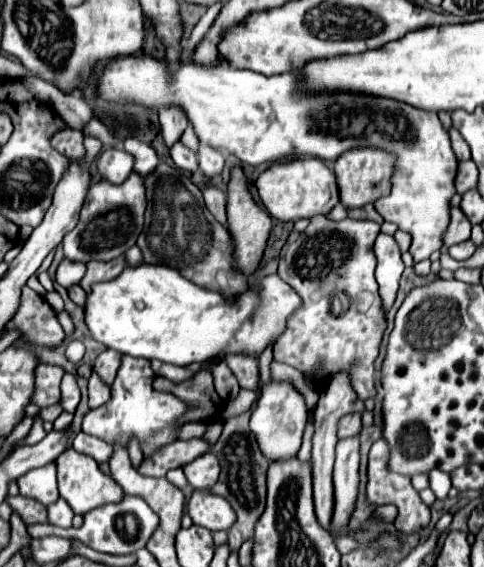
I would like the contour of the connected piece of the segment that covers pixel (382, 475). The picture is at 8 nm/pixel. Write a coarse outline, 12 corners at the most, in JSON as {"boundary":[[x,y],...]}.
{"boundary":[[378,439],[368,457],[370,505],[398,507],[396,531],[418,533],[430,509],[410,477],[386,469],[388,445]]}

